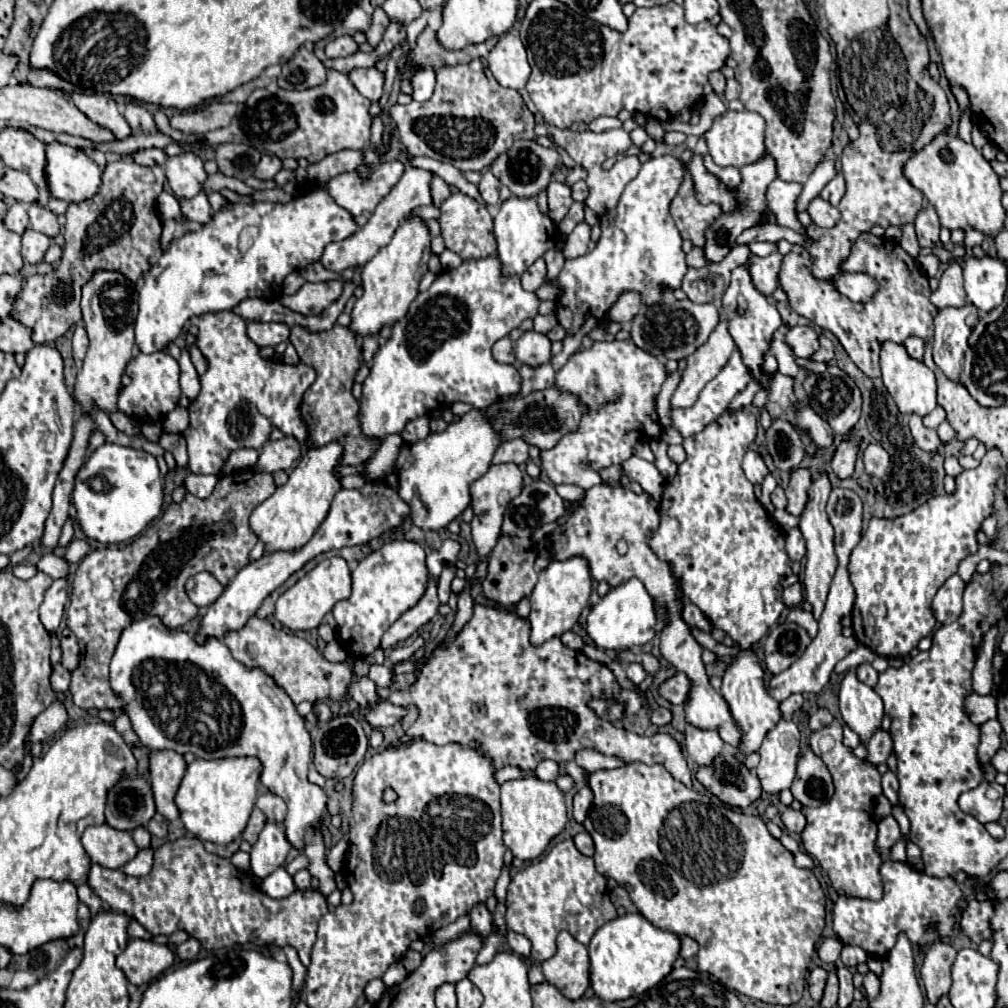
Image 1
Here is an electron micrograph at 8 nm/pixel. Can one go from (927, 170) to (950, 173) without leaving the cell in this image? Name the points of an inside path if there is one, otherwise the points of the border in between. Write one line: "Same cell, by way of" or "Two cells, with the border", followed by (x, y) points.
Same cell, by way of (938, 179)

